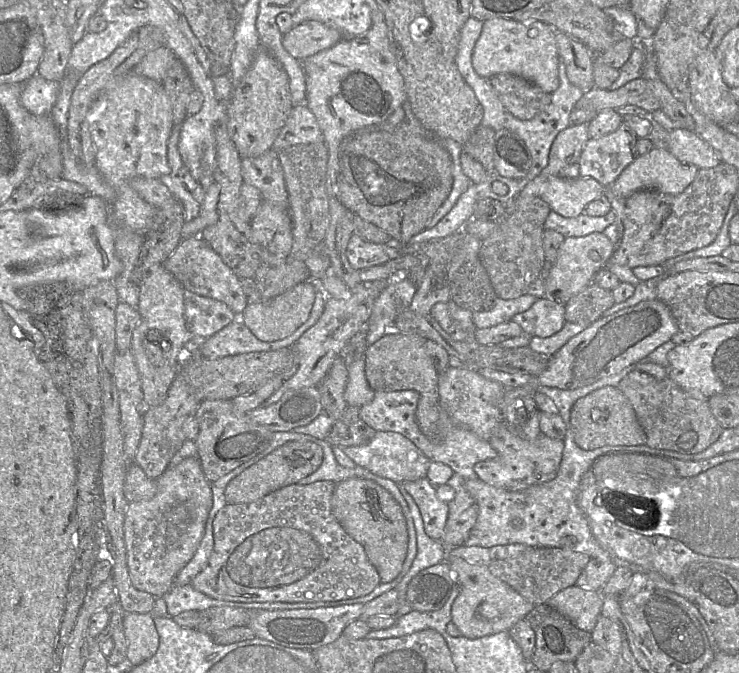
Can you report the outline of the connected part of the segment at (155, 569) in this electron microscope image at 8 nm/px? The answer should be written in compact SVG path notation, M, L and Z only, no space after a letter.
M198 457L169 466L156 481L157 491L152 498L128 502L123 532L132 585L154 597L164 597L199 546L212 507L212 491Z

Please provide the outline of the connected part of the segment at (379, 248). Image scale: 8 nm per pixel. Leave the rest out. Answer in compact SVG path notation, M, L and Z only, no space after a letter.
M353 234L346 249L347 259L353 269L360 271L389 260L384 244L368 242L357 234Z

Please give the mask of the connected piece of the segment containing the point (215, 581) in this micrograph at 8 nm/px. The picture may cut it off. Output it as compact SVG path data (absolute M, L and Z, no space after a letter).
M316 481L277 489L250 502L225 505L213 520L214 546L207 565L191 585L209 597L234 602L317 602L365 596L381 582L361 544L350 537L331 511L335 483Z

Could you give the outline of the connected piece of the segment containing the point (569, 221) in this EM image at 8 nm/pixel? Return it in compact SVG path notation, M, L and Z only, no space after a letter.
M612 208L604 216L593 217L582 213L573 218L563 217L551 210L545 220L544 229L555 230L565 238L583 237L594 232L602 233L614 222L615 214Z

